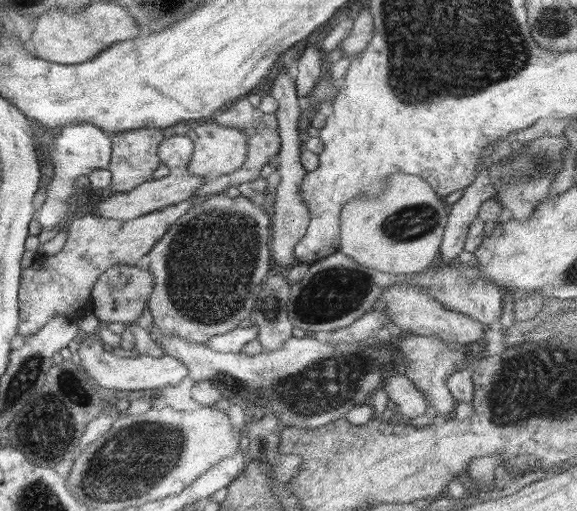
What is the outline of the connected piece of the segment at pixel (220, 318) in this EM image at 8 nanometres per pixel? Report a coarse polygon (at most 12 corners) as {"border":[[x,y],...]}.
{"border":[[194,203],[147,253],[148,309],[196,344],[251,317],[271,220]]}

